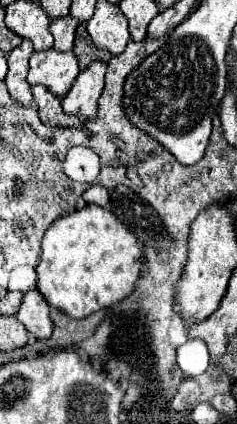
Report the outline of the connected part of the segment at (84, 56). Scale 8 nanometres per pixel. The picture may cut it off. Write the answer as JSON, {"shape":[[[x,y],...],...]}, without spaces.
{"shape":[[[80,23],[76,29],[76,41],[74,41],[74,55],[78,57],[80,69],[84,71],[86,67],[90,67],[92,61],[110,61],[110,53],[108,51],[100,51],[96,49],[96,45],[90,41],[88,33],[86,33],[86,23]]]}

